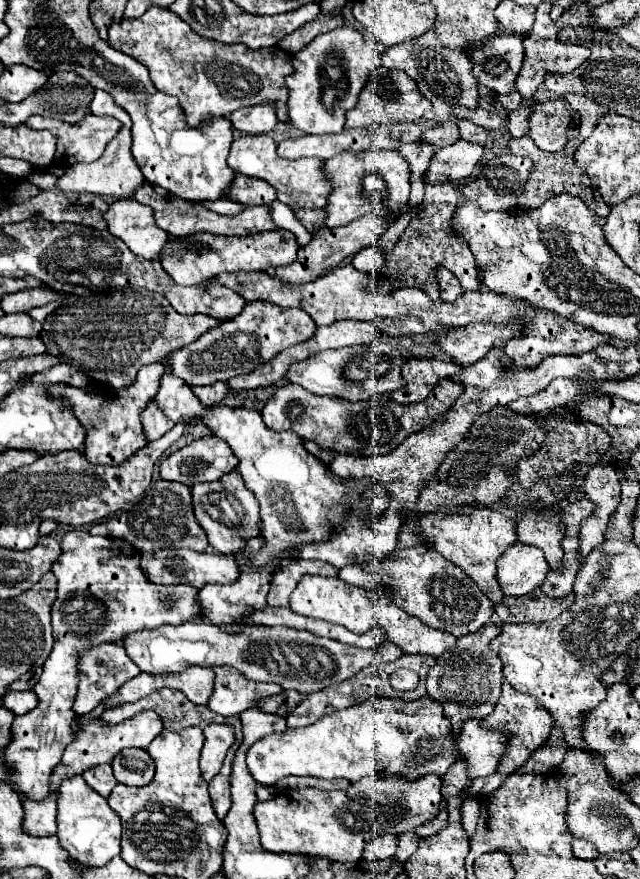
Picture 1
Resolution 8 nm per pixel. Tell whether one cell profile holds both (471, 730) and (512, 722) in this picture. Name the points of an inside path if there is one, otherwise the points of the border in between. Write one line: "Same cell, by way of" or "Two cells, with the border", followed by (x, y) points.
Two cells, with the border (483, 719), (484, 725), (488, 729), (497, 729), (513, 735), (513, 739), (510, 739), (510, 745), (508, 745), (507, 754), (500, 761), (498, 770)

